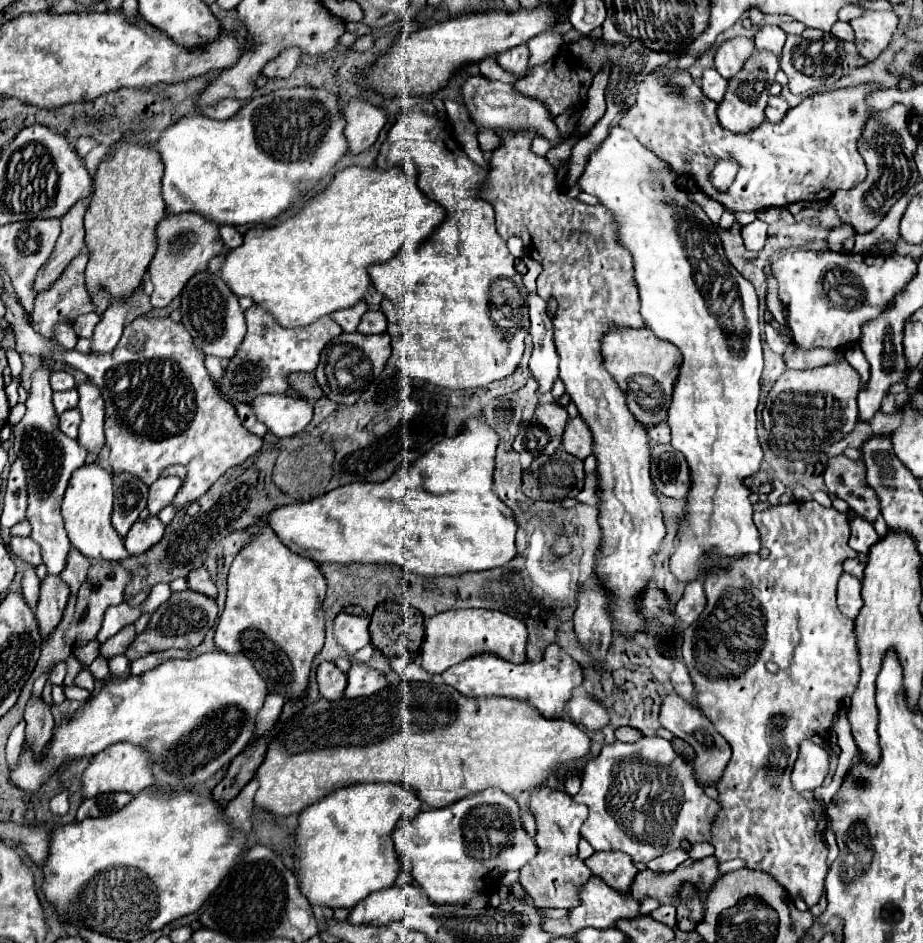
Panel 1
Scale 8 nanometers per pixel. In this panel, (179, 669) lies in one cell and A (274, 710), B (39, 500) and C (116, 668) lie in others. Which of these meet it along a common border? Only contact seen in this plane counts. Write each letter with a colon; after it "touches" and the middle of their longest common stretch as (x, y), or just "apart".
A: touches (258, 713)
B: apart
C: touches (119, 677)

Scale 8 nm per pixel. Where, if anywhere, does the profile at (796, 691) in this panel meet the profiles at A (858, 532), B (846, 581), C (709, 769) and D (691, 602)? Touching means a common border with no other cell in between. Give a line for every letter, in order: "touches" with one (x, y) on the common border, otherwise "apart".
A: touches (848, 541)
B: touches (836, 601)
C: touches (718, 734)
D: touches (705, 604)

